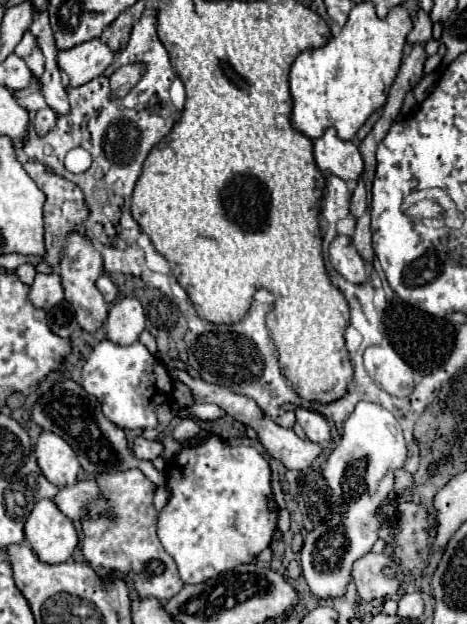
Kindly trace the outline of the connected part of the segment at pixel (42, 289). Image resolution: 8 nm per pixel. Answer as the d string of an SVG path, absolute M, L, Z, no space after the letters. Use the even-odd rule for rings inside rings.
M37 274L29 290L29 300L35 308L51 308L63 300L63 286L57 274Z

